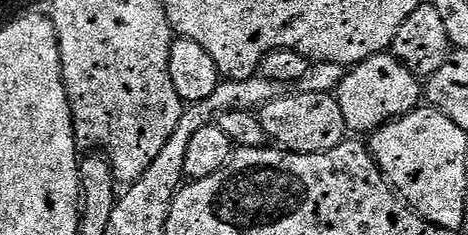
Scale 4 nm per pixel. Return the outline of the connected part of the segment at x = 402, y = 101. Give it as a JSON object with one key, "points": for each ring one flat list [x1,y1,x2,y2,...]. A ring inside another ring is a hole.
{"points":[[384,51,365,59,359,65,350,66,344,72,343,81,337,90,341,115,345,117,348,130,355,135,370,135,390,121,396,121,399,117,404,117,406,113,411,113,421,105,421,81,414,73,400,63,390,52]]}

